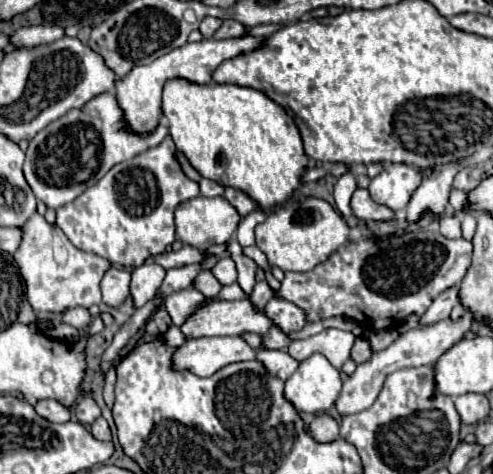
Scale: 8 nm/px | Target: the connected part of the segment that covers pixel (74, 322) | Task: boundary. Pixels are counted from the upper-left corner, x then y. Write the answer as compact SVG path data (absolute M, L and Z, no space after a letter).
M72 308L72 310L62 314L62 322L70 324L70 326L74 326L78 330L84 330L84 328L90 326L92 316L90 316L90 312L86 308Z

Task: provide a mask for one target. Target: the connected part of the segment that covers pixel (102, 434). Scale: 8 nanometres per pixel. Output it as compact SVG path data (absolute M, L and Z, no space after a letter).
M98 418L92 426L90 426L90 432L96 440L112 440L112 434L110 434L110 428L108 428L108 422L104 418Z

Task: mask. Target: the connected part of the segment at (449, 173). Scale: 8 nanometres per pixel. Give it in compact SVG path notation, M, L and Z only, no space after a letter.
M444 164L442 168L436 168L434 174L418 186L418 190L412 194L406 206L408 222L418 222L424 214L432 214L434 218L442 218L446 214L452 178L458 170L460 166Z

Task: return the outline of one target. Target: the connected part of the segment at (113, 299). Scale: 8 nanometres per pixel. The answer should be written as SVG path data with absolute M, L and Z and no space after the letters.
M112 266L100 284L102 302L108 306L120 306L128 298L128 284L130 284L130 270Z

